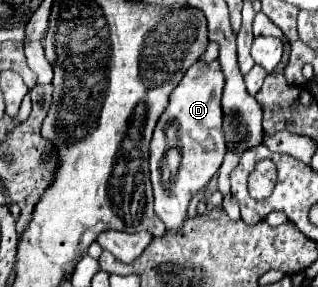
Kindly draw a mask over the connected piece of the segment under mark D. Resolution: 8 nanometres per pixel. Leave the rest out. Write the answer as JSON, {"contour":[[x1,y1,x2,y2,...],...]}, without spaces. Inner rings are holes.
{"contour":[[197,61,187,69,181,83,173,89,173,93,169,95,169,105,157,121,151,139,149,169,151,169,151,183,155,193,155,211,167,229,179,229,183,225,191,197,211,181,211,177,217,173,227,153,223,139,223,111,221,111,223,83,225,79,223,73,219,71,217,61,213,63],[169,125,177,129,177,137,167,135],[169,141,177,141,177,149,181,153,181,165,177,169,177,175,165,181,161,175,161,163,165,157,165,149,169,147]]}

